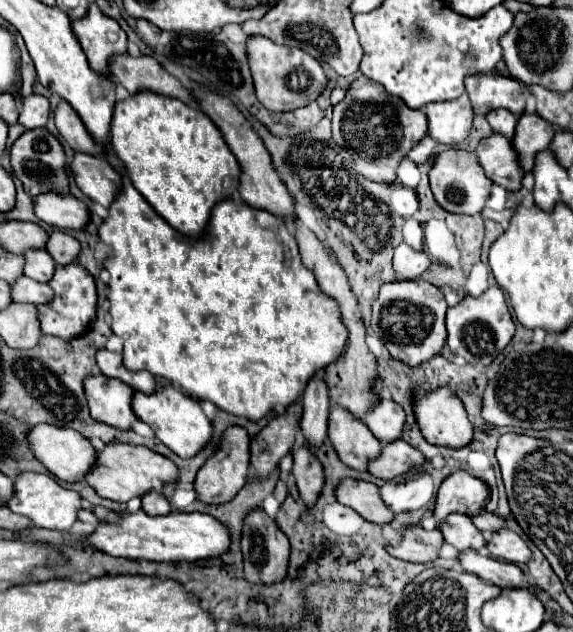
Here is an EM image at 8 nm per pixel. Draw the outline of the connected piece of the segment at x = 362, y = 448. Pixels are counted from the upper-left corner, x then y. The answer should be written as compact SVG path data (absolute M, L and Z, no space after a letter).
M331 406L329 440L335 444L341 462L359 472L367 472L369 462L381 454L381 442L363 422L349 418L341 406Z

